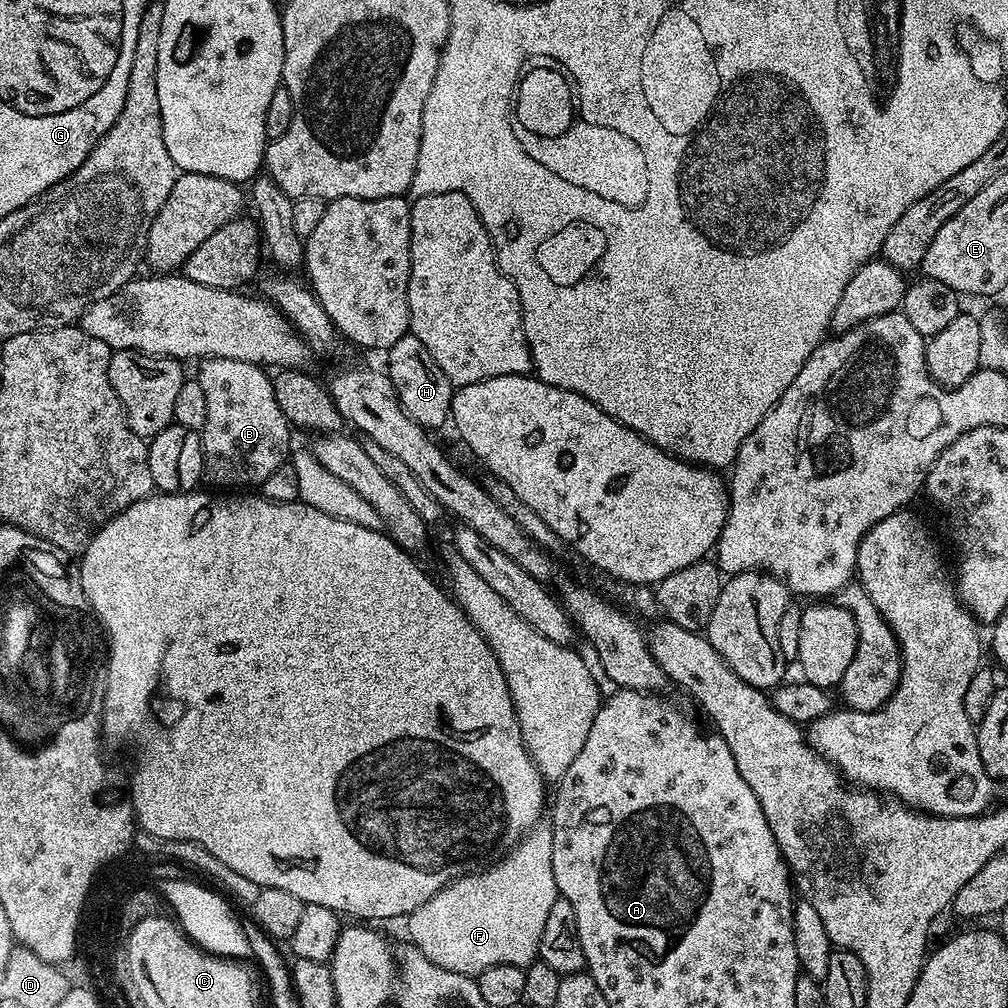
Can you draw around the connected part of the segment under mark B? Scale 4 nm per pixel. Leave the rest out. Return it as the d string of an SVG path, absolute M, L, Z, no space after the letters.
M224 357L204 358L198 365L200 369L194 372L194 378L206 393L206 422L200 432L204 447L204 480L212 483L211 487L216 490L248 490L251 484L253 487L266 482L266 478L289 459L294 435L292 425L282 414L282 406L278 406L278 398L274 398L272 376L261 365Z

